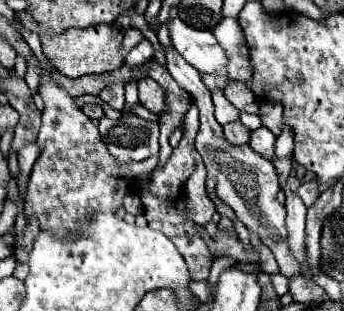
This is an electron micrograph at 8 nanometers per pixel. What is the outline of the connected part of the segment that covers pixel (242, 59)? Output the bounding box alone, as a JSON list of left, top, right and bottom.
[213,17,253,83]

